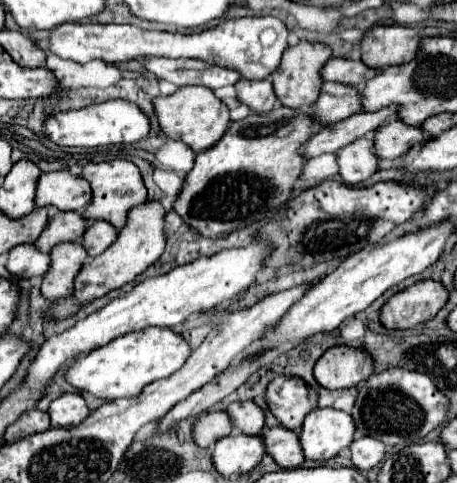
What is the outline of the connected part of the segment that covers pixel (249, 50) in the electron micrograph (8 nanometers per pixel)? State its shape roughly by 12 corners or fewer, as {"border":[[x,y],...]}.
{"border":[[236,18],[198,34],[68,22],[48,52],[86,64],[200,58],[264,80],[284,22]]}

